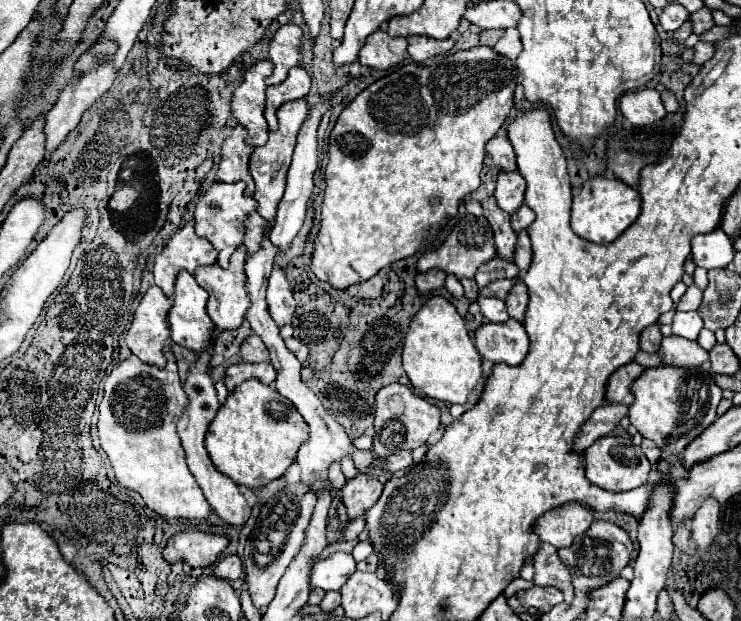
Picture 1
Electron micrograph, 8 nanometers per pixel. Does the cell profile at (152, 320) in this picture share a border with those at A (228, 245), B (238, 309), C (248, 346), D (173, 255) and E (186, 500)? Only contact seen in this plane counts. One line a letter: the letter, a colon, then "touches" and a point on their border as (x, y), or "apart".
A: apart
B: apart
C: apart
D: touches (162, 291)
E: touches (153, 364)

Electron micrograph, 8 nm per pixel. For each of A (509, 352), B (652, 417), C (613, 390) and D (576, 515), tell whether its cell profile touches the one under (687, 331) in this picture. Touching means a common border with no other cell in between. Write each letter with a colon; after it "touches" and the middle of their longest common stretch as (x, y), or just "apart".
A: apart
B: apart
C: apart
D: apart

